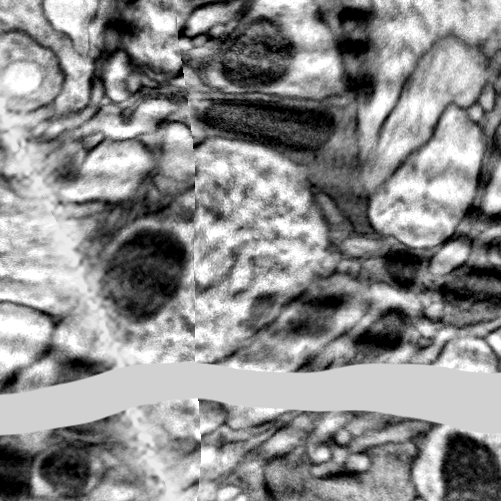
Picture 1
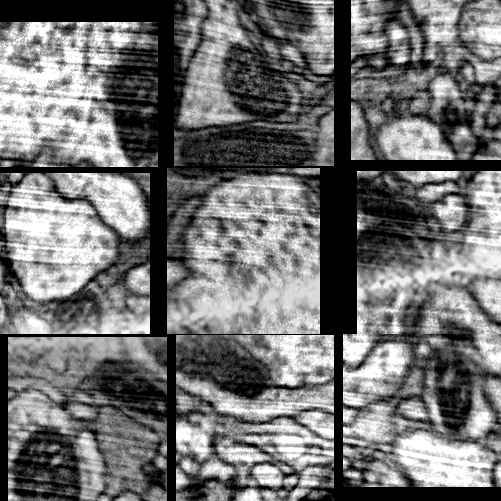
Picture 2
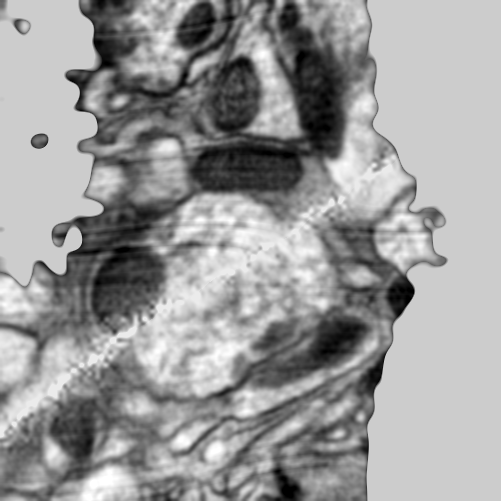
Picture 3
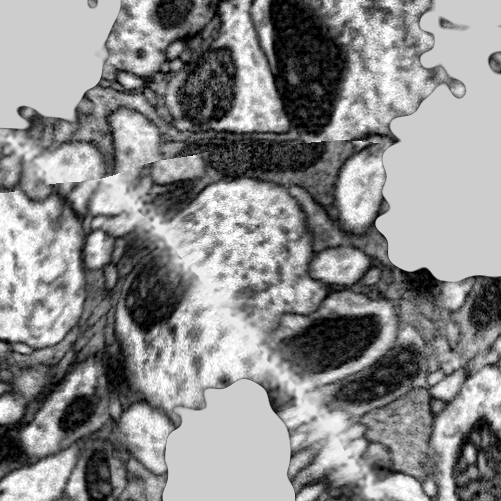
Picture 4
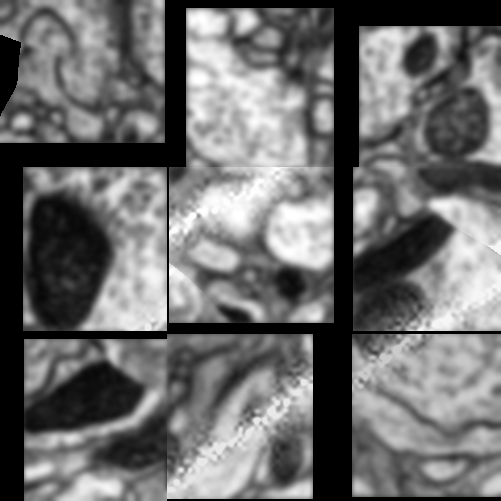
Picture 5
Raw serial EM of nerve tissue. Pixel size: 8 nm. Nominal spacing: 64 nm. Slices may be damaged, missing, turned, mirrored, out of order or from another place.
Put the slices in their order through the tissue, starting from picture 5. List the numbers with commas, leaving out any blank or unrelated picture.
5, 4, 2, 3, 1

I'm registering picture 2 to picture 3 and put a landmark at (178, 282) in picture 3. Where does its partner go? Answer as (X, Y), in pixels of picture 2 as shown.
(303, 252)

